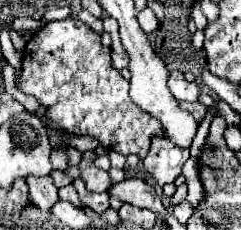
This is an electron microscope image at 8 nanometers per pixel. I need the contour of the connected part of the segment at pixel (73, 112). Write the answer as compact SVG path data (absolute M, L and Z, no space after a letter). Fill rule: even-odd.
M74 16L48 22L28 40L24 48L24 62L18 80L18 90L34 96L40 102L40 106L46 108L48 136L50 136L50 146L54 150L68 148L62 134L76 134L76 136L94 136L106 150L116 150L124 156L136 154L140 160L144 160L150 148L150 138L164 136L162 124L158 124L158 120L154 120L152 116L142 112L136 104L132 104L128 96L128 80L124 80L120 72L110 64L110 48L102 46L100 36Z

